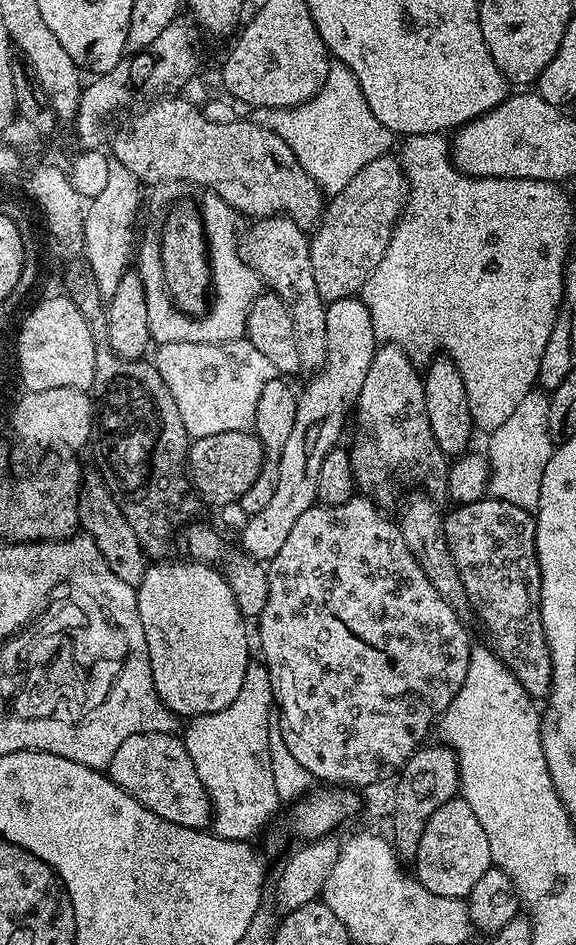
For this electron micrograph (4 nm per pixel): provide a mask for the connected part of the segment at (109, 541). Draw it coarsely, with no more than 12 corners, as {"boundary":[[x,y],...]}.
{"boundary":[[99,471],[82,476],[82,528],[122,582],[150,567]]}

